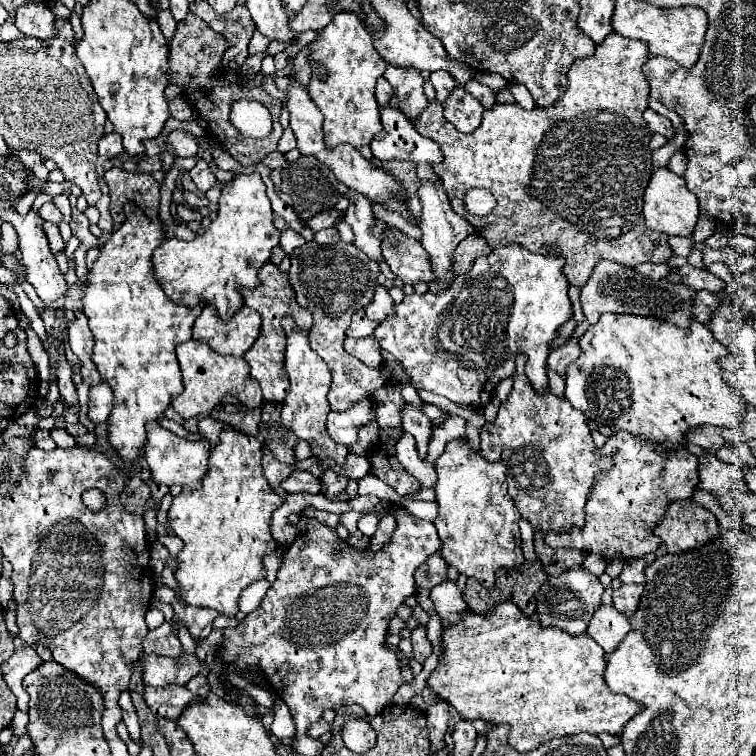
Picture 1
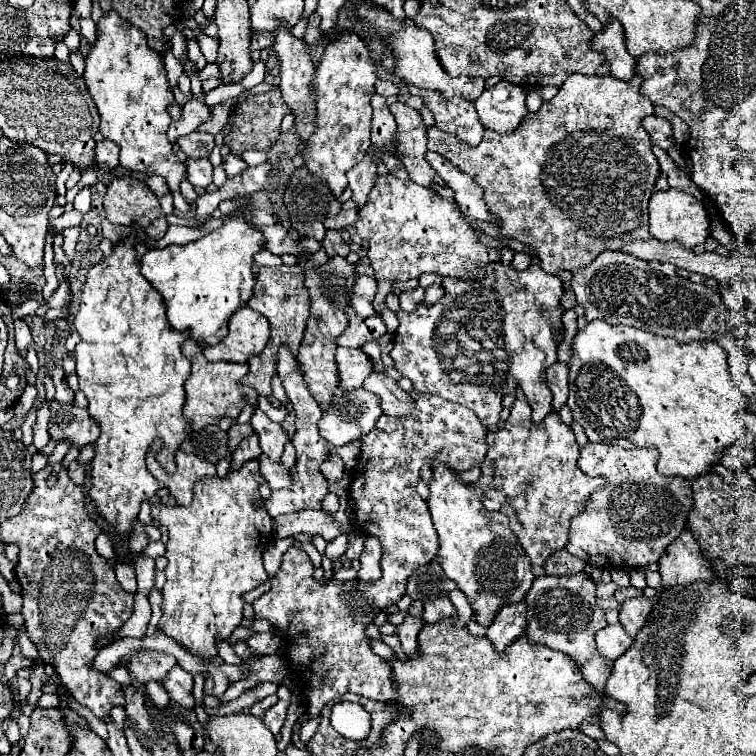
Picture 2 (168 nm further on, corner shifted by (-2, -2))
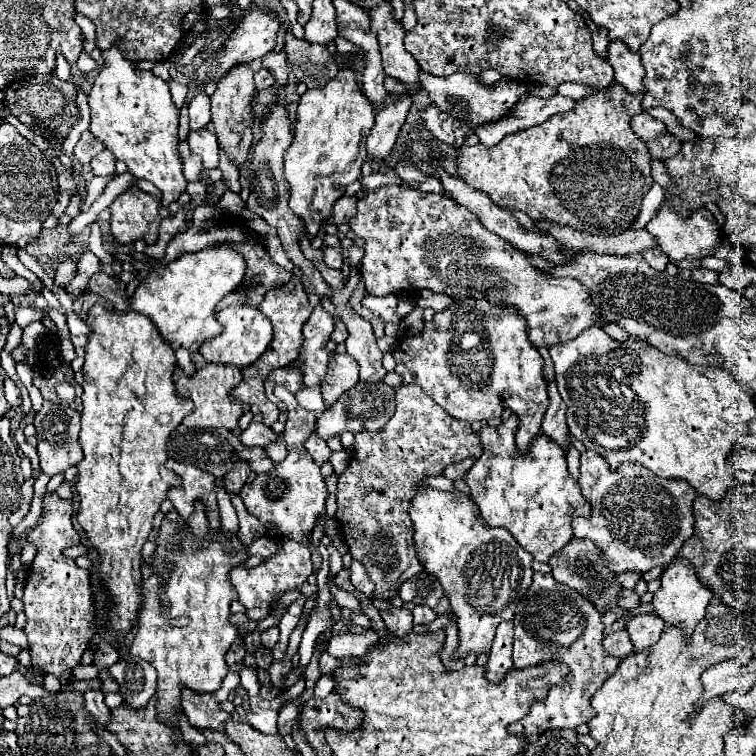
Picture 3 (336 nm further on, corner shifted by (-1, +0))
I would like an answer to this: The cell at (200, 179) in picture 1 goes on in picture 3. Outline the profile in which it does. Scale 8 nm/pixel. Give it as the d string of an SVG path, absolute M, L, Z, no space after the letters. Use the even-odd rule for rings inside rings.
M180 141L178 149L180 149L180 157L184 161L184 177L186 177L186 181L198 181L200 175L202 175L202 171L204 171L200 157L194 155L194 153L190 153L186 141Z

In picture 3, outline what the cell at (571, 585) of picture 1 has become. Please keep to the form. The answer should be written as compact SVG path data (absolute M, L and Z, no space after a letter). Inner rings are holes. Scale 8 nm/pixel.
M550 573L534 575L534 583L518 601L514 613L514 665L520 669L554 659L564 661L570 667L570 673L562 687L550 689L544 703L536 703L534 707L530 707L528 715L522 721L510 725L510 733L534 737L548 729L576 729L578 725L588 723L594 717L596 711L592 709L590 699L620 663L616 657L604 653L602 637L602 613L588 597L580 595L568 585L554 581Z

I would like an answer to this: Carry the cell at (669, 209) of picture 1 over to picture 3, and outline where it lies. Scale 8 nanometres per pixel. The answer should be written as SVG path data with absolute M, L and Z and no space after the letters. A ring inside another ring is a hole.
M668 199L660 205L656 215L648 221L646 229L658 239L660 249L672 259L672 261L682 261L682 259L694 259L694 257L706 257L712 255L714 249L718 247L718 241L722 237L722 231L714 219L714 215L708 209L694 209L690 215L682 217L680 213L674 211L674 205L670 205Z

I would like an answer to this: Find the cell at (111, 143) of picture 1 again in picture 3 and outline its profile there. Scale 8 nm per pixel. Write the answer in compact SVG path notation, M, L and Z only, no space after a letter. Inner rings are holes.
M110 149L100 151L90 161L90 167L92 167L94 175L114 175L114 165L116 165L116 157L114 157L114 153L110 153Z

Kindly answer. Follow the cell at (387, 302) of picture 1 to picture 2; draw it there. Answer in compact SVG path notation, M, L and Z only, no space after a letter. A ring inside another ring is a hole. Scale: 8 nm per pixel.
M355 275L355 287L349 295L351 299L351 307L361 315L361 317L371 317L375 311L373 311L373 297L375 297L375 291L377 291L377 281L373 277L367 277L367 275Z

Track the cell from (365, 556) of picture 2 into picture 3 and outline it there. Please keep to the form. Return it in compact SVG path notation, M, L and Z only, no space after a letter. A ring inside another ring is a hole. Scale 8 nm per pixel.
M352 561L352 565L350 565L350 581L352 581L352 585L358 589L358 591L362 591L366 597L372 597L372 591L374 591L374 581L368 577L368 573L366 573L366 567L360 563L360 561Z

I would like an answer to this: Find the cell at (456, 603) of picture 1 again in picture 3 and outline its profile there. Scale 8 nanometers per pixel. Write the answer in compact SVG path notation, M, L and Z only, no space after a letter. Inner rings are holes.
M418 605L412 611L412 615L414 615L414 623L416 625L430 625L438 617L438 613L434 613L434 609L430 609L428 605Z

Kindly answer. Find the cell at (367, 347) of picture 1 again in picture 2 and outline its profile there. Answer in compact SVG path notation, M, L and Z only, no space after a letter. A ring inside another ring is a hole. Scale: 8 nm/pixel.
M337 347L335 353L337 371L339 371L339 389L351 391L363 385L365 377L371 373L371 359L361 349L349 349L349 347Z

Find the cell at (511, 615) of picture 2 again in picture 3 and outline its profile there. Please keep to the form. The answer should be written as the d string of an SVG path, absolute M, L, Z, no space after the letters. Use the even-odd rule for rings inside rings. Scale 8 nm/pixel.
M504 621L496 629L496 637L490 649L490 657L486 663L486 677L492 683L498 683L504 679L506 671L512 667L512 637L514 637L514 625L512 621Z

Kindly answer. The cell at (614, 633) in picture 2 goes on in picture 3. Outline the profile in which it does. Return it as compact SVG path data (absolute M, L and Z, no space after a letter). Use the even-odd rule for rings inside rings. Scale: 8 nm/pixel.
M626 629L606 635L602 641L602 647L606 653L610 653L612 657L618 657L618 659L624 659L624 657L634 653L634 645L632 645Z

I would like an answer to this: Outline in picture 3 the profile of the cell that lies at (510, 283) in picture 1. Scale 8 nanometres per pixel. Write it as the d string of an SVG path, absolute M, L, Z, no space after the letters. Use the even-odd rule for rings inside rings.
M454 299L446 311L440 311L432 321L426 321L418 335L398 339L392 357L396 359L394 371L402 375L404 383L420 385L424 393L452 417L462 421L486 421L500 415L504 407L510 407L520 419L520 427L516 431L516 445L520 451L526 451L530 441L540 433L542 413L546 413L548 405L546 379L542 375L544 359L538 349L530 345L526 335L526 319L518 309L510 305L494 305L482 299Z

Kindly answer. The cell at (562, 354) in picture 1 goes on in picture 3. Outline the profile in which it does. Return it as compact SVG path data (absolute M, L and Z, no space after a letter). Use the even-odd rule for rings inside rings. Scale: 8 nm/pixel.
M556 381L548 383L548 397L550 397L550 405L548 405L548 411L542 421L542 431L566 449L568 447L568 425L566 425L566 417L564 417L566 403L562 401L562 397L558 393Z

